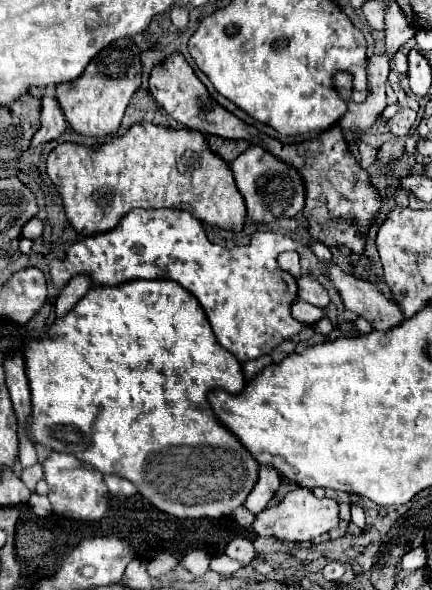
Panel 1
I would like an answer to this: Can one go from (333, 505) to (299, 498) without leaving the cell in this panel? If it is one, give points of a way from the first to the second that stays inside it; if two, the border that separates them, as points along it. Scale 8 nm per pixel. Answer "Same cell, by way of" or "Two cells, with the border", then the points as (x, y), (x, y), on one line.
Same cell, by way of (332, 511), (302, 510)

